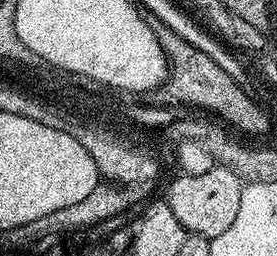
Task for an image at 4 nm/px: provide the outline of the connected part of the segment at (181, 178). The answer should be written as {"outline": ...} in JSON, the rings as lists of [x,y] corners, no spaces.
{"outline":[[[217,164],[208,172],[179,173],[177,177],[178,179],[167,188],[164,194],[164,200],[170,205],[172,216],[185,228],[187,234],[199,234],[208,239],[220,236],[220,232],[227,230],[232,225],[232,220],[236,220],[236,208],[240,208],[240,192],[244,185],[242,179],[237,178],[228,167]]]}

